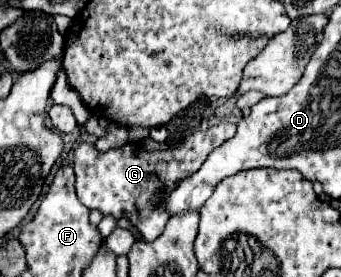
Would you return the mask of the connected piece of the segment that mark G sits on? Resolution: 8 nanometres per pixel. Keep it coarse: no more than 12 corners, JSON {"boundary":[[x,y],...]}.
{"boundary":[[221,121],[165,151],[75,151],[79,201],[129,219],[143,241],[167,193],[235,135]]}

